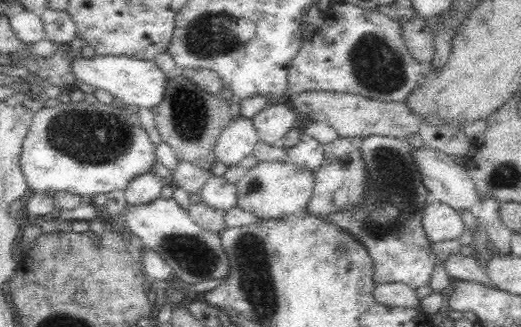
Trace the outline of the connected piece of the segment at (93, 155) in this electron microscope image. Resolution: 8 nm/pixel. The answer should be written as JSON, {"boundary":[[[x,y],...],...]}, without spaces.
{"boundary":[[[99,101],[42,107],[32,119],[18,160],[28,194],[64,191],[87,200],[100,192],[125,190],[134,176],[154,170],[155,145],[134,116],[134,107],[115,108]]]}

